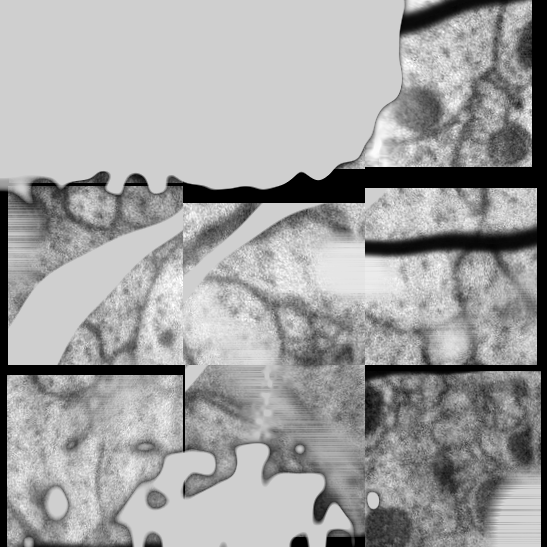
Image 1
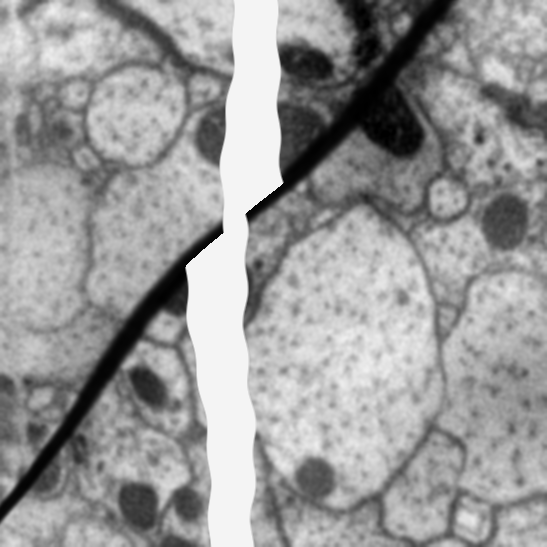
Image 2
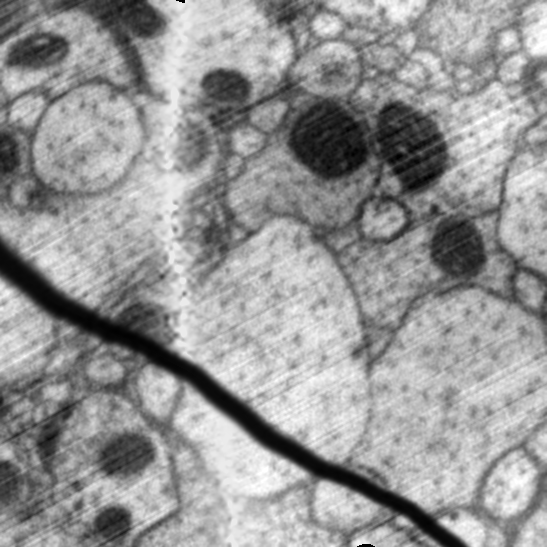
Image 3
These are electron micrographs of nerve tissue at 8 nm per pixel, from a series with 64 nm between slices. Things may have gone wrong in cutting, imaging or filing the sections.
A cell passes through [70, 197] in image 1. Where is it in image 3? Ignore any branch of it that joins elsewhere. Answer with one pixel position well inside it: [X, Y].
[382, 218]

